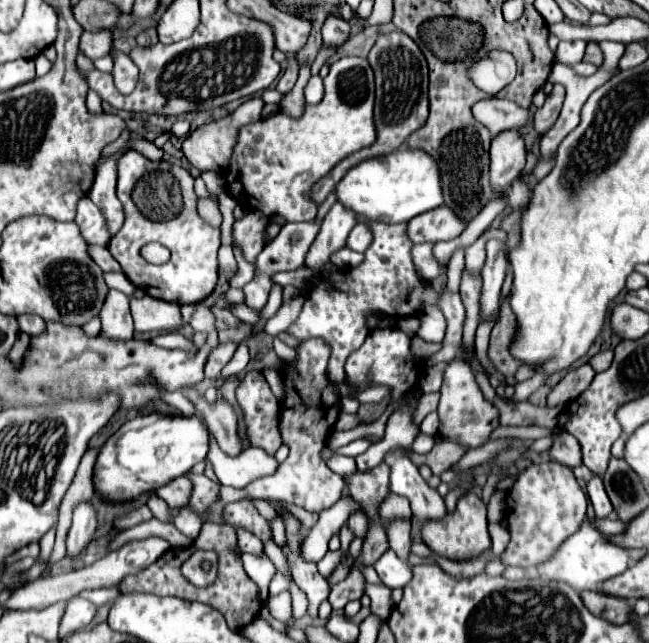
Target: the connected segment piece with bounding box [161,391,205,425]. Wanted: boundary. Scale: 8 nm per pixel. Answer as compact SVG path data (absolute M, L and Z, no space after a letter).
M177 391L177 393L163 393L161 395L161 399L165 401L165 403L169 403L171 407L175 407L175 409L179 409L185 417L199 417L201 421L203 421L203 425L205 425L205 417L195 409L195 405L185 397L185 393L183 391Z

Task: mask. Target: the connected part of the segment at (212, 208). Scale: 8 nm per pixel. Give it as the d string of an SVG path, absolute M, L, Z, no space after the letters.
M199 199L199 215L213 227L220 227L223 221L218 203L210 199Z

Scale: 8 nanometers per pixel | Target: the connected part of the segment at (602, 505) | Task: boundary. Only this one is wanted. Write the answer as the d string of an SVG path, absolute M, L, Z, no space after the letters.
M593 475L593 479L587 483L587 495L589 495L589 499L593 503L593 509L595 509L595 515L599 519L607 517L613 511L611 501L609 501L609 497L605 493L605 487L603 487L603 477L601 475Z

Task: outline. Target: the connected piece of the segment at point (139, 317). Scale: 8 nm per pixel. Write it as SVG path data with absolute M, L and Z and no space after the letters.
M149 295L135 299L131 297L131 313L135 321L135 331L177 331L183 327L181 305L153 299Z

